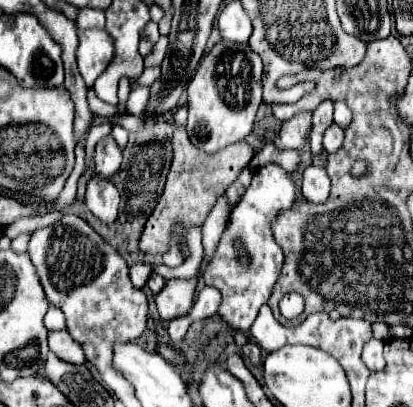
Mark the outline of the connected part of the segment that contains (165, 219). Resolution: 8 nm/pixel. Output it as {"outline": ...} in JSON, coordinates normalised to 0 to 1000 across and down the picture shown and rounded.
{"outline":[[[433,307],[424,312],[414,356],[419,356],[419,396],[414,396],[414,415],[404,430],[400,469],[395,469],[375,518],[356,538],[351,568],[337,592],[337,612],[346,622],[366,622],[366,627],[390,627],[395,617],[404,617],[404,602],[414,592],[414,553],[419,548],[438,543],[448,563],[458,553],[492,548],[496,533],[506,528],[506,518],[516,514],[521,494],[545,474],[545,464],[569,445],[569,435],[579,435],[579,425],[593,410],[603,410],[603,400],[617,381],[617,371],[608,366],[608,356],[598,346],[554,356],[550,366],[540,366],[521,381],[492,376],[462,356],[448,317]]]}

